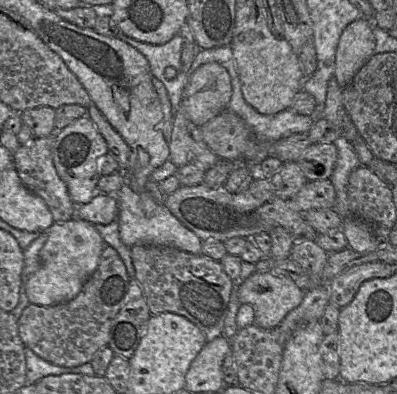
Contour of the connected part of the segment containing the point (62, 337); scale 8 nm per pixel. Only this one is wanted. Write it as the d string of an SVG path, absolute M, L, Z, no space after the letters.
M106 245L99 265L71 301L52 306L31 304L18 320L19 336L25 347L45 361L60 367L72 368L90 363L94 355L109 345L112 323L126 303L130 277L118 252Z

